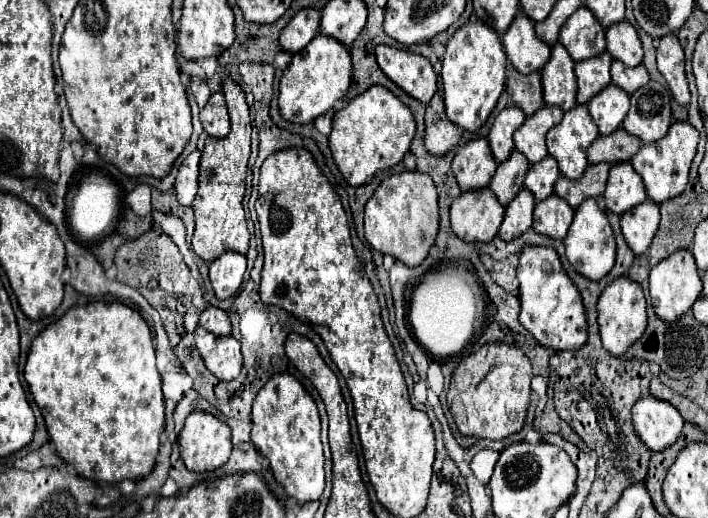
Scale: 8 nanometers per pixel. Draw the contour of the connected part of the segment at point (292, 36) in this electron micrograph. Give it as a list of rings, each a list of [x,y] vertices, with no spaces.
[[[303,8],[283,28],[279,42],[283,50],[295,54],[303,50],[317,36],[317,32],[319,32],[319,12],[315,8]]]

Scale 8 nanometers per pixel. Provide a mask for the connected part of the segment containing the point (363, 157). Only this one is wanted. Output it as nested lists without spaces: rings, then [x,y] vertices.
[[[371,86],[333,116],[329,148],[345,180],[351,186],[363,186],[375,172],[391,168],[403,160],[403,156],[409,152],[415,128],[411,110],[391,90]]]

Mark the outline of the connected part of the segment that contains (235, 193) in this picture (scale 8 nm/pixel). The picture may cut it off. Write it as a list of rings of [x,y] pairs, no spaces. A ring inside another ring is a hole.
[[[233,80],[223,82],[223,94],[229,108],[231,134],[223,140],[207,138],[201,166],[199,166],[199,190],[193,200],[195,210],[195,234],[193,234],[193,252],[205,260],[207,264],[219,258],[227,250],[235,250],[245,254],[249,248],[249,230],[243,212],[243,194],[245,194],[245,178],[247,178],[247,160],[251,150],[251,118],[249,106],[245,102],[245,94]]]

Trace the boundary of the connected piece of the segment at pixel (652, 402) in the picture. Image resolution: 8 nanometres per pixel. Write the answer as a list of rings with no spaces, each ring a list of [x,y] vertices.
[[[643,396],[635,402],[631,414],[637,436],[653,452],[665,450],[681,434],[683,418],[669,402],[659,398],[655,400],[653,396]]]

